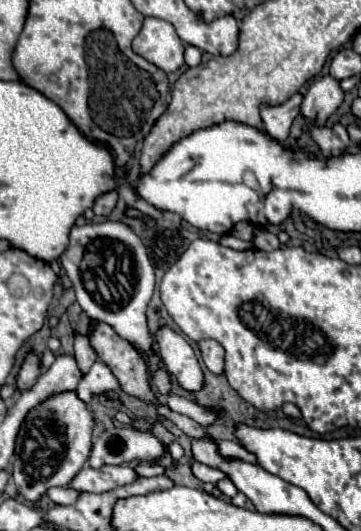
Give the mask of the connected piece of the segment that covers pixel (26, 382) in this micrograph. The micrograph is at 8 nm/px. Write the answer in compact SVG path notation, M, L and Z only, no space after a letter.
M29 354L27 360L23 362L21 366L21 372L17 376L17 388L19 390L27 390L35 384L35 380L39 378L41 374L41 364L39 364L39 358L35 354Z

